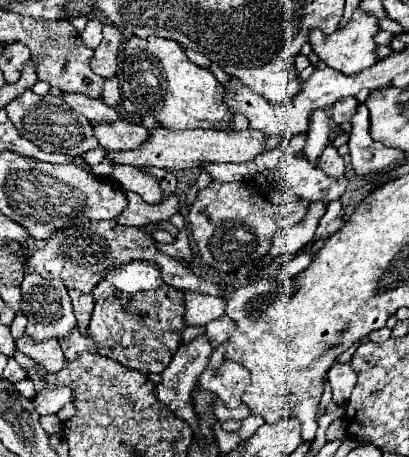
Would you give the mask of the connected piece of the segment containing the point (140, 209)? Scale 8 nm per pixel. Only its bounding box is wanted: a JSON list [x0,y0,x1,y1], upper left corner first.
[116,192,180,226]

